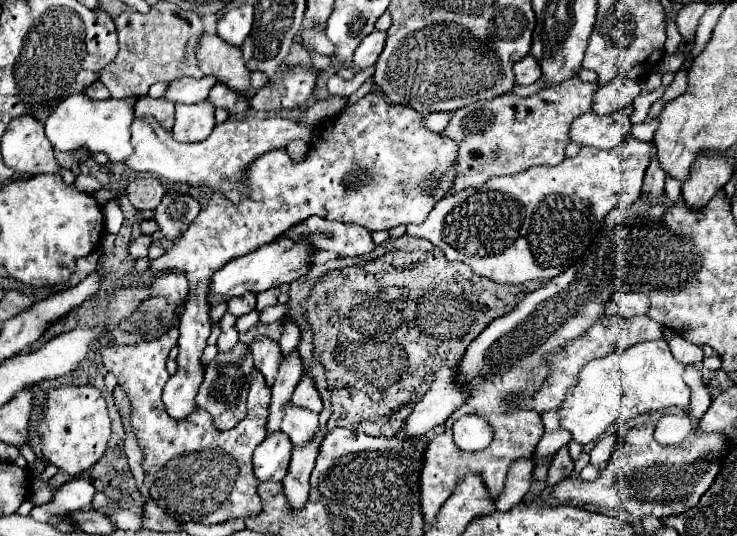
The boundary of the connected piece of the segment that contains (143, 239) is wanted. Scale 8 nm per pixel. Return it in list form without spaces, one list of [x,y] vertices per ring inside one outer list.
[[[140,234],[132,244],[130,244],[130,258],[144,258],[148,256],[148,248],[152,244],[150,234]]]

